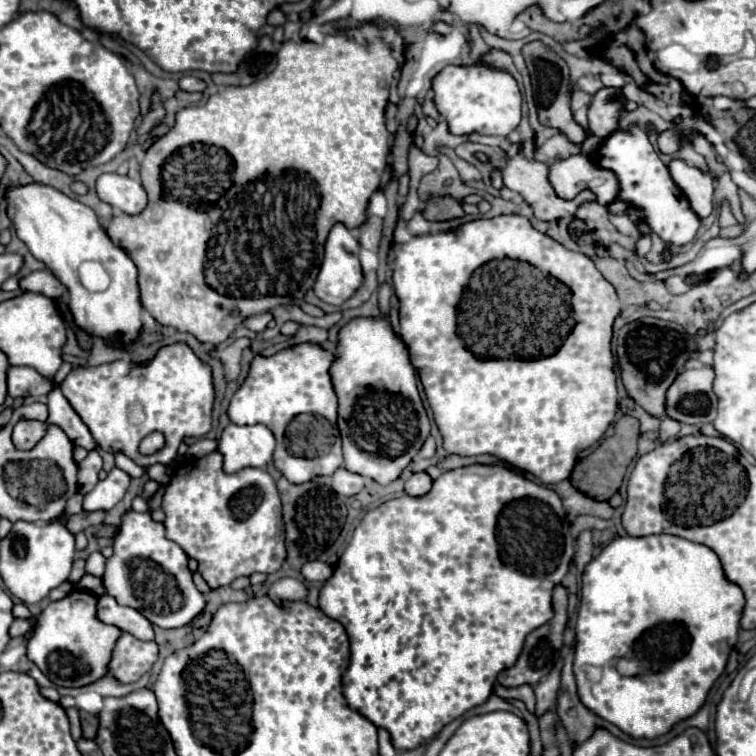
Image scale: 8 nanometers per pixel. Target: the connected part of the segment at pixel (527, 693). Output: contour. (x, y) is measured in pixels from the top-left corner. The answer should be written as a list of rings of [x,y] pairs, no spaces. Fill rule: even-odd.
[[[523,684],[523,686],[517,686],[517,688],[505,688],[505,686],[493,686],[493,694],[505,698],[505,700],[521,700],[531,712],[535,710],[535,694],[533,694],[533,688]]]

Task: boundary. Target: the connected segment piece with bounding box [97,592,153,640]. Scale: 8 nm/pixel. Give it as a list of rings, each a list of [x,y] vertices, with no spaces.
[[[107,592],[99,596],[97,616],[105,624],[117,626],[119,630],[129,632],[139,640],[153,640],[153,624],[137,610],[127,608],[127,606],[119,606],[113,596],[107,596]]]

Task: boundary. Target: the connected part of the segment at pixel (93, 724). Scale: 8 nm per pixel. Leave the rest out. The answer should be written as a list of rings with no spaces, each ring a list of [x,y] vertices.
[[[81,710],[81,726],[83,726],[83,736],[85,738],[95,738],[97,728],[99,728],[99,718],[95,714],[89,714],[89,712]]]

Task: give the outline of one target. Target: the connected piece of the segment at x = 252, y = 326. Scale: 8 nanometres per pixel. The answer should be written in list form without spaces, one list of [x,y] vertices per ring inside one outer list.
[[[266,312],[261,315],[249,317],[247,322],[245,322],[245,326],[255,333],[260,333],[267,328],[268,322],[273,319],[273,315],[270,312]]]

